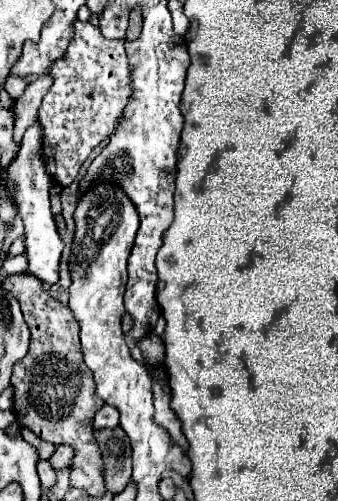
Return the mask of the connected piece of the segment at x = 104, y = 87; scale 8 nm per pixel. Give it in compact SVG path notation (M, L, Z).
M75 20L73 24L73 40L67 48L67 52L55 60L47 72L51 76L53 84L49 92L45 94L41 108L39 108L39 124L43 128L43 146L41 146L41 158L45 162L45 168L55 184L69 186L89 152L105 138L109 138L115 130L117 118L121 116L127 98L131 96L131 80L129 80L129 62L125 56L125 48L121 40L107 40L99 32L99 26L93 26L91 22Z

